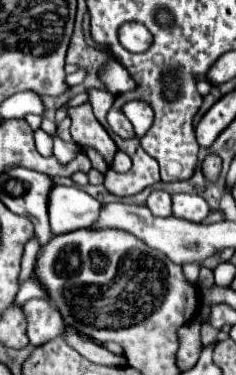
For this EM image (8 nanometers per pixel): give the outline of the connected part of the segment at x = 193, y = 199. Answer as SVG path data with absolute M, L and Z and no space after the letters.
M173 194L173 216L191 220L191 222L203 222L209 214L207 202L197 194Z

